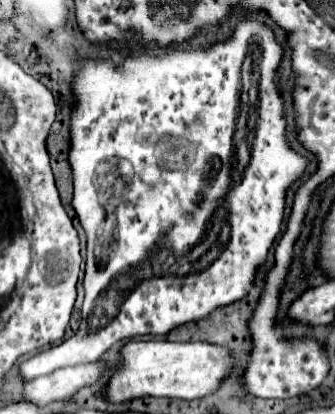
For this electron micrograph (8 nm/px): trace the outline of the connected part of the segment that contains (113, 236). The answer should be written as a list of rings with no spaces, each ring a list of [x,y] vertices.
[[[245,16],[239,22],[235,22],[235,36],[227,42],[205,44],[197,48],[175,46],[175,48],[165,48],[159,52],[129,52],[123,56],[123,62],[119,66],[115,66],[113,60],[97,60],[97,62],[83,60],[75,64],[77,68],[75,80],[73,80],[75,108],[71,114],[71,144],[73,146],[69,152],[69,164],[73,168],[73,184],[75,184],[73,208],[87,234],[83,318],[81,318],[81,326],[77,334],[67,338],[63,344],[53,346],[45,352],[39,352],[19,364],[19,376],[25,382],[51,374],[65,366],[95,362],[111,346],[129,342],[137,336],[145,336],[145,334],[165,336],[173,328],[185,322],[197,322],[209,316],[215,308],[227,306],[243,298],[249,292],[249,288],[253,286],[257,266],[263,264],[271,248],[271,242],[279,234],[283,208],[285,208],[285,190],[305,170],[305,160],[299,154],[295,154],[291,148],[287,148],[287,140],[285,140],[283,100],[279,100],[279,88],[275,84],[277,68],[281,62],[281,52],[283,50],[277,44],[273,32],[261,22],[257,22],[253,16]]]

